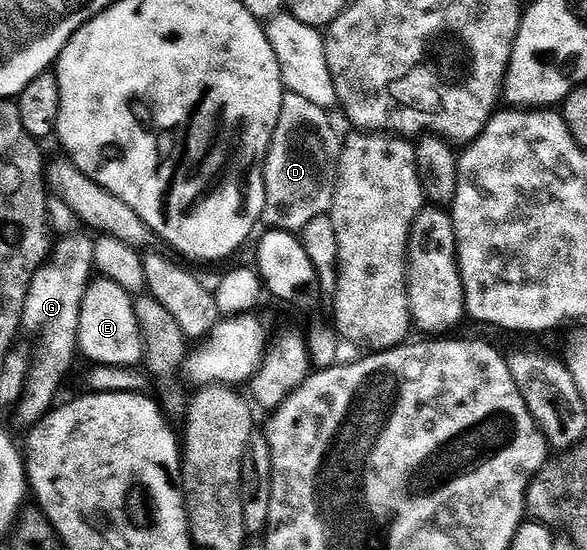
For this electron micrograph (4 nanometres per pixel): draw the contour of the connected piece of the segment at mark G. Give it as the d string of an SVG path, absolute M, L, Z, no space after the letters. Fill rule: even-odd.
M73 231L61 236L58 239L60 241L55 242L49 260L37 269L36 275L30 280L29 295L22 312L22 329L25 334L41 335L43 339L38 351L43 359L40 377L31 379L30 393L21 399L16 409L17 421L28 429L37 425L53 408L62 379L70 363L78 355L81 305L96 269L95 240L88 236L90 235L84 231Z

